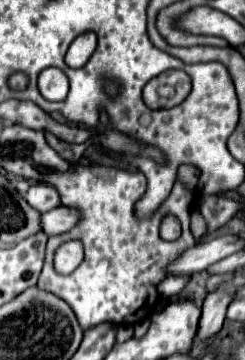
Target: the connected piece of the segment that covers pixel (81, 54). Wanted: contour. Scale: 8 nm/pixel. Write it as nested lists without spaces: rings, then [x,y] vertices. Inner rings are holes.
[[[84,32],[70,44],[66,54],[66,64],[70,68],[82,68],[88,62],[88,58],[94,54],[94,50],[96,50],[96,34]]]

